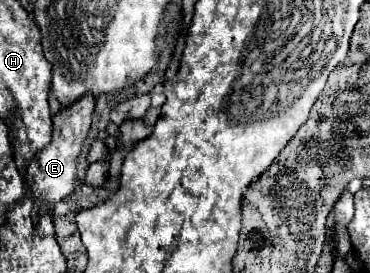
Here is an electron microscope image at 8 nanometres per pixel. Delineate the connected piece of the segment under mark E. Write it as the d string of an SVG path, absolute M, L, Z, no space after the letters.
M85 94L75 104L59 108L59 112L53 116L53 138L51 138L51 142L27 166L27 174L33 178L37 190L41 192L41 200L45 204L55 204L73 192L77 156L81 152L83 140L87 138L93 108L95 108L95 96L93 94Z

